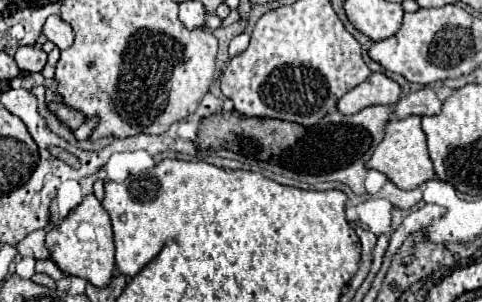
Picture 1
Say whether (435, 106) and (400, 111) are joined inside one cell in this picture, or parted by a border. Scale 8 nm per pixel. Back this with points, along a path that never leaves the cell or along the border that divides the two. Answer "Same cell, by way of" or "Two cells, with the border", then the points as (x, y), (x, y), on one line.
Same cell, by way of (417, 101)

